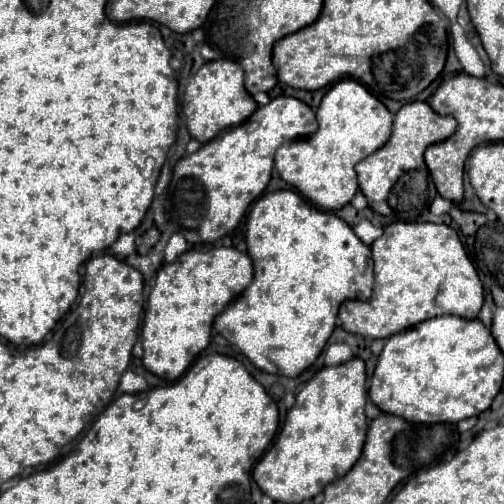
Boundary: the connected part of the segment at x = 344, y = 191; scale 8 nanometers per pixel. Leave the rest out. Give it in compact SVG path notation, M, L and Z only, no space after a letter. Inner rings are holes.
M358 81L336 83L318 107L318 131L304 141L286 143L276 153L276 171L310 203L324 211L346 207L358 193L354 165L378 151L392 135L390 111Z

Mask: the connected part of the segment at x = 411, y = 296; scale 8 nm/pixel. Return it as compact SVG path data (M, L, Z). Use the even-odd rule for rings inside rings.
M395 221L372 245L376 293L370 303L346 301L340 309L348 333L370 339L388 339L436 315L478 319L484 305L484 289L476 268L454 229L442 223Z

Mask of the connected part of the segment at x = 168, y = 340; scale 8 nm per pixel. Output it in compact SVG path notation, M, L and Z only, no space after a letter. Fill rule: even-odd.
M215 246L207 252L193 249L174 265L164 265L154 278L140 331L144 368L166 383L176 383L196 357L210 346L216 315L242 295L252 279L252 257L234 247Z

